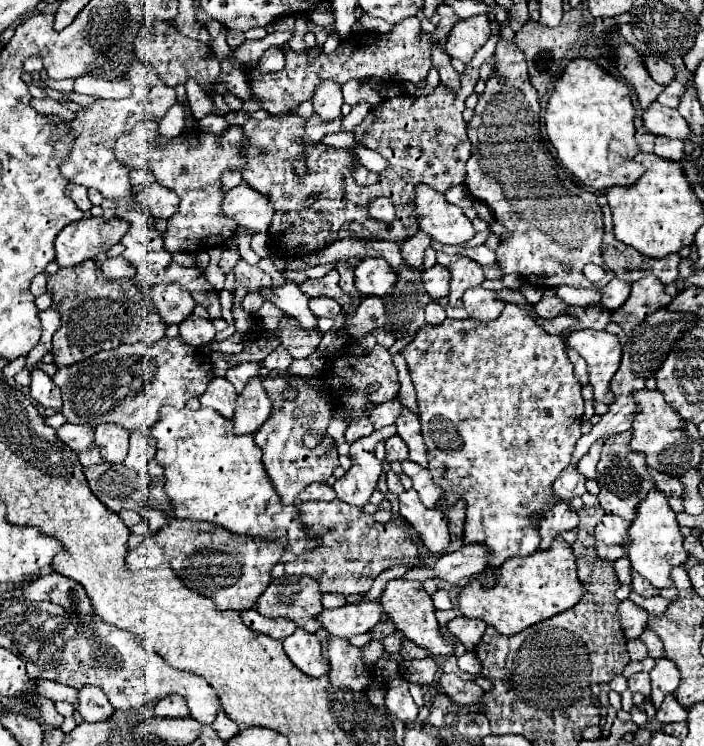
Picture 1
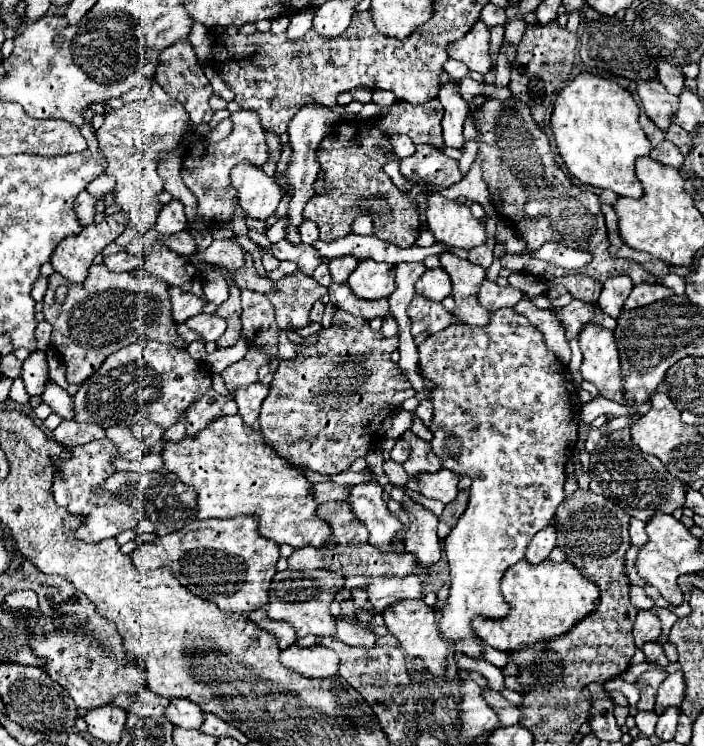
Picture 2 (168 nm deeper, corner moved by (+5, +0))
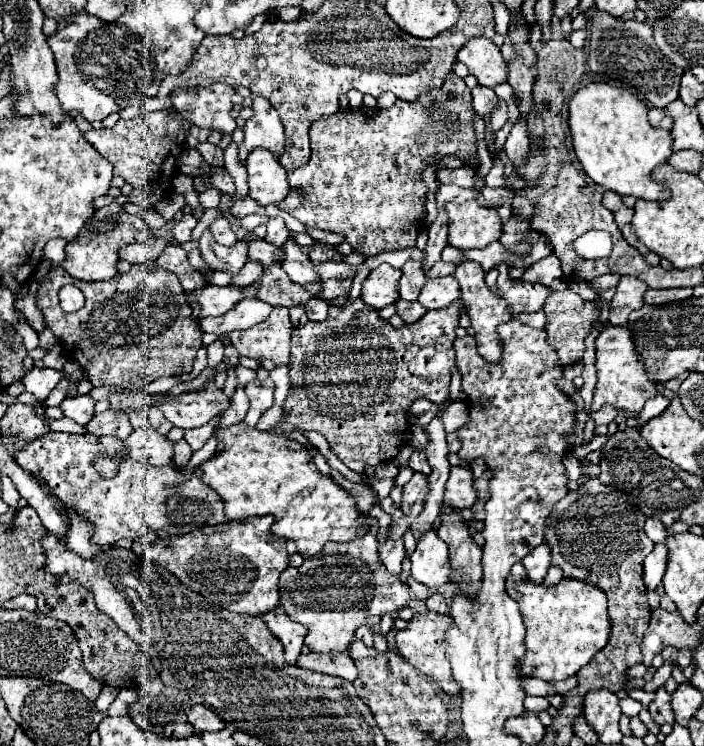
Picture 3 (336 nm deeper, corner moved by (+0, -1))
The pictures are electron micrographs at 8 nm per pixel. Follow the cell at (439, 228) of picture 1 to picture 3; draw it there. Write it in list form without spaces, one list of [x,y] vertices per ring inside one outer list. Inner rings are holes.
[[[477,201],[463,205],[447,203],[449,245],[457,249],[483,249],[501,237],[501,219],[495,209],[481,207]]]

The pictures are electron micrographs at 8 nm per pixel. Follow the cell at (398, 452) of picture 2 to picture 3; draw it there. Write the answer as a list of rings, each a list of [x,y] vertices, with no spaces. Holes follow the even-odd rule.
[[[415,449],[413,455],[409,457],[407,465],[409,465],[413,471],[421,471],[421,473],[427,473],[427,475],[431,473],[431,467],[429,467],[429,463],[427,463],[427,457],[425,457],[423,449]]]

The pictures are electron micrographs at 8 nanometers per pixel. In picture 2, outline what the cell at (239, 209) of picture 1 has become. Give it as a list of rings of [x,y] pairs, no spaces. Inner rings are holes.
[[[242,162],[232,170],[232,184],[238,190],[240,208],[256,220],[272,216],[284,196],[282,188],[278,188],[260,166],[248,162]]]

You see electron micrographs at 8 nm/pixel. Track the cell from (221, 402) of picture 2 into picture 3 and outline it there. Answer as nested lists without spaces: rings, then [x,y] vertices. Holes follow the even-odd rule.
[[[213,417],[207,425],[203,425],[203,427],[197,427],[197,429],[187,429],[185,431],[185,441],[191,445],[191,449],[201,449],[205,443],[207,443],[207,439],[213,435],[213,431],[219,427],[219,417]]]

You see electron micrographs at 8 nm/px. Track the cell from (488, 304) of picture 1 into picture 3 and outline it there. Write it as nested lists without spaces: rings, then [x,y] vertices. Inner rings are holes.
[[[506,263],[498,265],[499,276],[497,279],[497,291],[499,295],[511,305],[511,313],[533,313],[535,309],[541,309],[549,289],[539,283],[525,283],[525,281],[512,281],[509,277],[509,267]]]

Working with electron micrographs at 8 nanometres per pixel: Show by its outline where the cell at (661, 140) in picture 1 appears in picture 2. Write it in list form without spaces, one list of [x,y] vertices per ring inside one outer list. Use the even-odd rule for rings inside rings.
[[[664,140],[662,144],[654,146],[652,152],[650,152],[650,156],[652,156],[656,162],[666,164],[666,166],[674,166],[674,168],[680,168],[680,166],[684,164],[684,156],[680,154],[678,146],[676,146],[674,142],[670,142],[670,140]]]

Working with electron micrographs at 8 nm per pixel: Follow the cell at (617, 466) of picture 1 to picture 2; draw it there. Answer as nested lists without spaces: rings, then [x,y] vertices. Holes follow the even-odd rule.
[[[622,428],[622,430],[616,430],[616,432],[608,432],[600,438],[600,442],[596,444],[596,450],[590,454],[590,490],[600,494],[600,496],[606,496],[610,502],[618,504],[624,512],[628,512],[632,518],[638,518],[638,520],[650,520],[650,516],[654,514],[674,514],[674,510],[682,508],[684,502],[686,502],[686,484],[682,480],[678,480],[676,476],[672,476],[666,466],[656,460],[654,456],[650,454],[644,454],[634,442],[632,442],[632,436],[630,436],[630,428]]]

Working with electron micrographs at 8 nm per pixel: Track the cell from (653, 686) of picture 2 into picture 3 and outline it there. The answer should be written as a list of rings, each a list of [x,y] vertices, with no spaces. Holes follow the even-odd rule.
[[[659,687],[655,691],[655,699],[651,701],[649,705],[649,713],[653,717],[653,721],[657,725],[663,725],[663,723],[673,723],[675,717],[673,717],[673,711],[671,711],[671,705],[669,705],[669,693],[665,687]]]

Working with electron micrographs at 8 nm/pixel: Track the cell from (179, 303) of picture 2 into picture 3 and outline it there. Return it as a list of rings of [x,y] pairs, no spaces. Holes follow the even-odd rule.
[[[205,285],[203,289],[195,289],[191,291],[191,295],[195,297],[195,301],[199,301],[199,317],[217,317],[227,313],[235,303],[239,303],[243,299],[243,295],[239,293],[239,289],[235,285],[227,285],[227,287],[217,287],[217,285]]]

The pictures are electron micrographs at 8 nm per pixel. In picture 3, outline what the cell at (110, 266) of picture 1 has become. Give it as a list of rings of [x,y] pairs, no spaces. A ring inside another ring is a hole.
[[[151,237],[149,243],[147,241],[145,243],[133,243],[133,245],[127,245],[127,247],[119,249],[119,259],[127,261],[131,265],[135,265],[135,263],[149,263],[149,261],[155,261],[165,247],[167,247],[165,239]]]

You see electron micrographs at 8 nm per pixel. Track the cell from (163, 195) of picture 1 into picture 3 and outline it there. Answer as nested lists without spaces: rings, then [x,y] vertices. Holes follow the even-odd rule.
[[[189,213],[181,215],[179,219],[175,219],[175,225],[173,225],[173,237],[175,237],[179,243],[189,241],[189,239],[191,239],[191,231],[193,231],[195,225],[197,225],[197,221],[195,221],[193,215],[189,215]]]

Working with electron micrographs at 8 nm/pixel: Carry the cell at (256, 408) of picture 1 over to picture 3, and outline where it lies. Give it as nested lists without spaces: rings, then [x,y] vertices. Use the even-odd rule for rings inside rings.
[[[255,379],[253,383],[249,383],[245,387],[245,393],[247,393],[249,401],[251,401],[251,407],[249,407],[243,423],[247,427],[255,427],[257,421],[261,419],[261,415],[267,409],[271,409],[271,405],[273,405],[273,381],[271,379],[267,379],[267,381]]]

